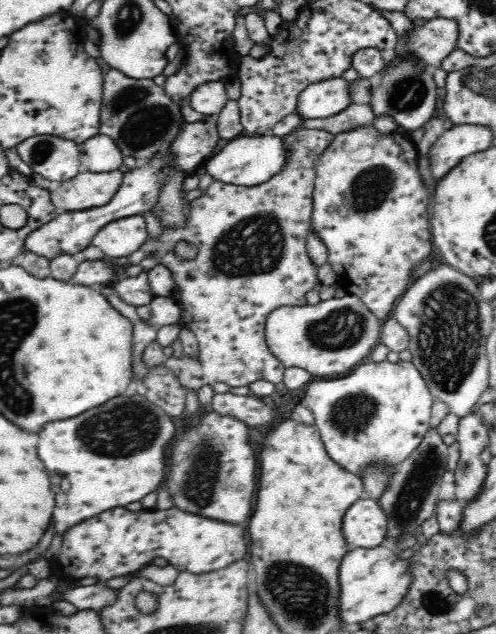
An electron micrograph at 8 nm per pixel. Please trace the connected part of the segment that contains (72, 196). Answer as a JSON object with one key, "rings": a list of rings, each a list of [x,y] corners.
{"rings":[[[78,173],[51,191],[51,200],[59,214],[81,212],[109,204],[121,186],[123,173]]]}

